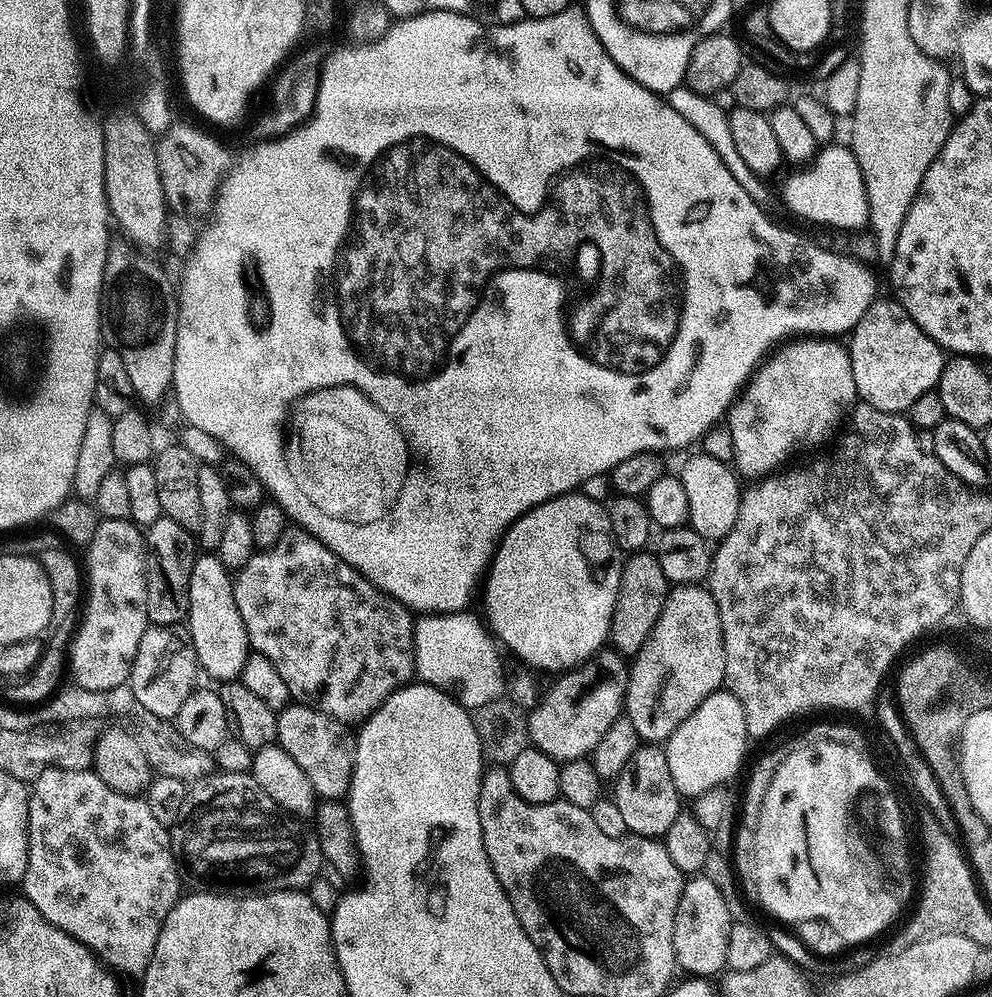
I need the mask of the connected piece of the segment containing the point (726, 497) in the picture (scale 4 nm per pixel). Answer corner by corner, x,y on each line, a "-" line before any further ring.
703,450
697,451
697,456
692,456
684,465
678,469
678,475
682,487
686,489
686,502
690,506
688,511
688,524
698,533
702,539
709,542
719,542
728,539
730,530
736,528
736,519
740,509
740,497
742,495
742,484
737,473
725,461
718,458
710,458

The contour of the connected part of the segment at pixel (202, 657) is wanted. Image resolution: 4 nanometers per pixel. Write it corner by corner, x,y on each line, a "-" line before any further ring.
215,554
197,555
190,574
188,595
188,619
186,627
196,651
196,663
216,682
232,682
239,677
249,654
246,626
242,626
242,614
238,614
238,602
234,602
233,577
222,566

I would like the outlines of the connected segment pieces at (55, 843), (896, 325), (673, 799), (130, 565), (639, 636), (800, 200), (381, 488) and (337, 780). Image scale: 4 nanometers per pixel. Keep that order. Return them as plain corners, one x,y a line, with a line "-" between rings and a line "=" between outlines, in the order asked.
46,768
40,777
30,784
28,861
22,888
24,888
22,889
23,895
40,911
42,918
46,918
46,922
58,926
58,930
62,930
78,942
82,942
109,969
140,978
143,977
146,966
150,966
150,958
154,958
154,946
158,942
158,934
162,930
164,919
168,917
170,910
182,895
182,877
176,863
176,856
172,852
172,837
169,829
162,822
158,822
158,818
154,818
147,799
118,794
114,790
110,790
110,786
106,786
106,782
102,782
102,778
98,778
95,770
=
895,298
876,299
852,329
850,339
852,341
847,341
846,347
854,374
857,397
863,403
874,406
882,414
888,414
888,412
907,413
908,408
914,406
916,399
922,398
922,394
933,391
939,385
946,359
945,349
935,344
921,330
918,322
914,322
914,318
910,318
910,314
906,314
904,307
=
640,742
633,756
626,762
625,768
615,777
614,784
616,784
614,799
631,835
664,838
670,826
674,825
674,820
682,813
680,806
682,797
674,786
674,778
670,778
670,762
666,762
666,754
659,743
=
101,519
92,540
86,545
86,551
88,551
88,564
86,560
86,603
82,608
82,619
75,629
74,639
70,644
70,676
72,672
73,678
76,679
74,681
75,687
78,688
85,688
86,690
113,690
115,687
122,687
131,681
134,658
138,654
138,642
142,642
142,634
150,627
148,615
146,614
146,590
148,589
148,578
150,575
150,556
146,551
145,533
129,519
=
651,551
633,552
624,560
610,633
611,647
621,656
631,658
644,645
654,622
658,622
658,614
662,614
662,606
666,606
669,591
666,574
662,574
662,566
658,566
658,558
=
839,142
821,147
815,160
803,170
796,170
792,176
792,189
788,192
788,208
796,216
812,224
825,224
828,230
841,227
840,212
856,212
857,225
868,224
868,199
862,182
862,172
854,158
851,147
844,148
=
320,388
304,396
291,409
284,457
298,490
310,498
322,514
338,518
348,526
377,524
396,504
408,477
410,453
404,433
370,397
356,388
=
289,703
276,714
276,743
310,778
317,797
343,801
352,788
352,775
356,769
356,736
349,725
339,724
334,718
322,714
309,704

